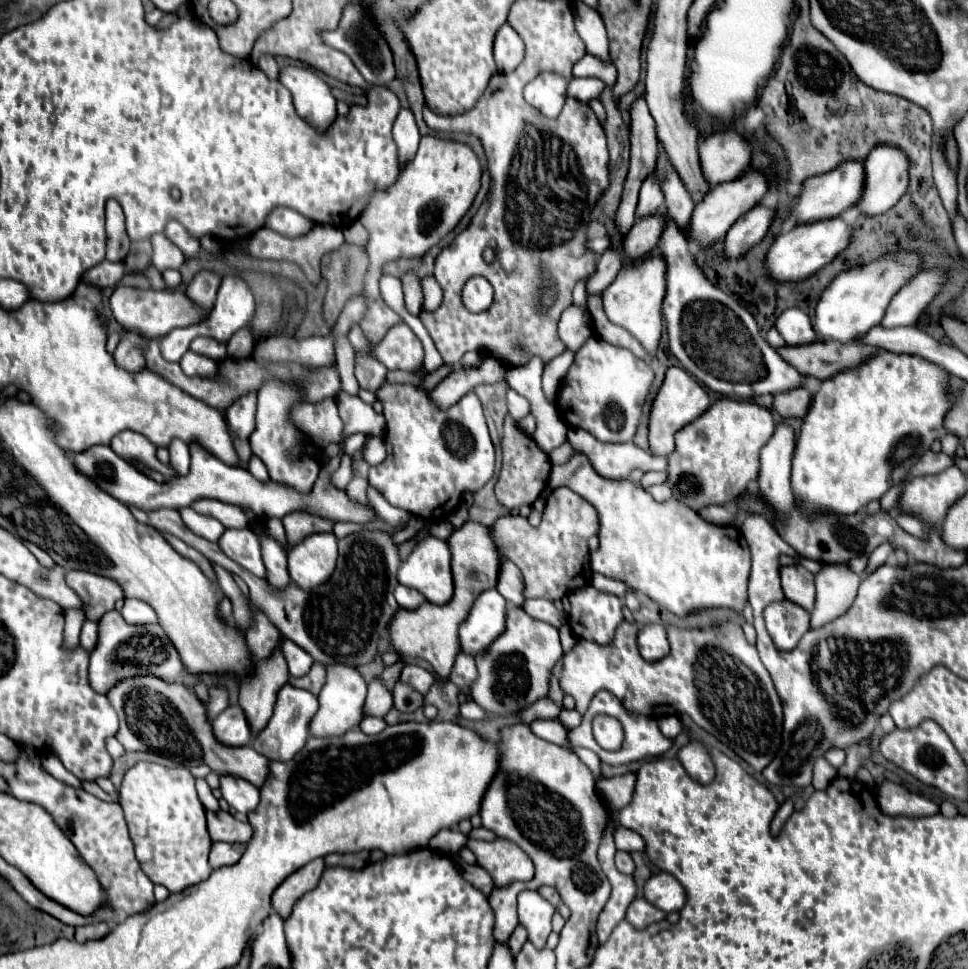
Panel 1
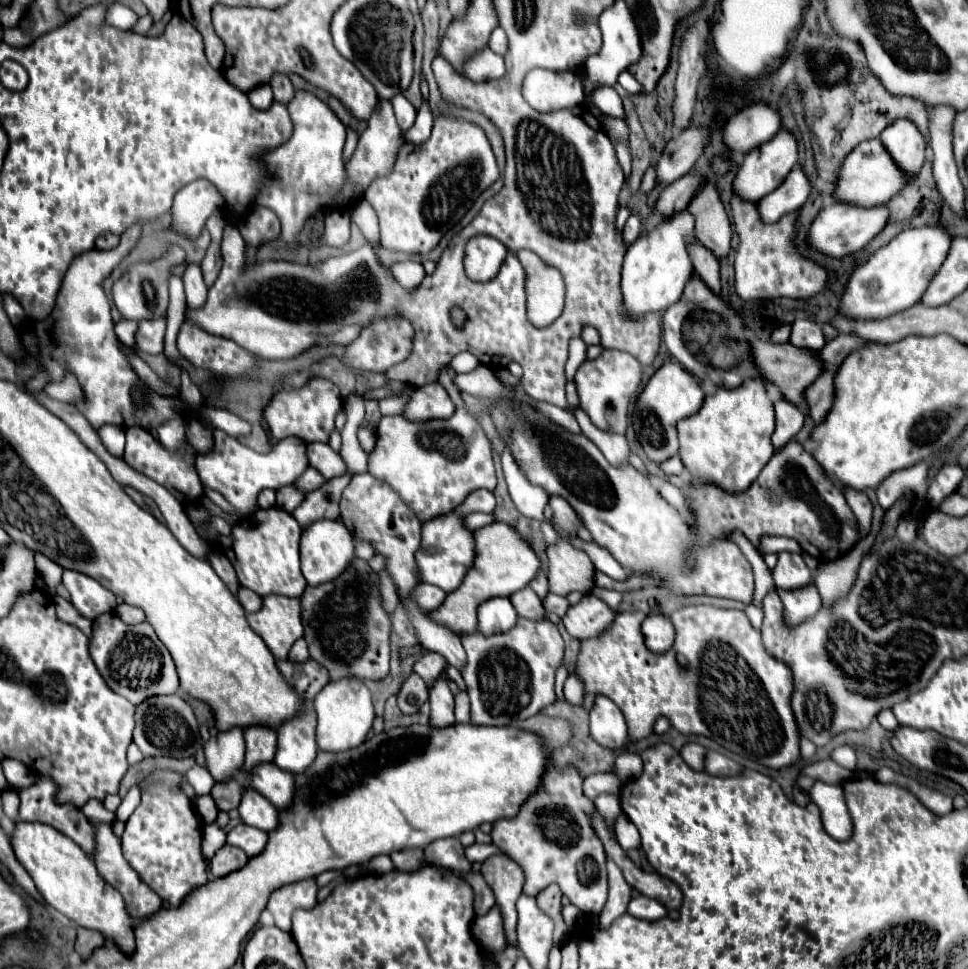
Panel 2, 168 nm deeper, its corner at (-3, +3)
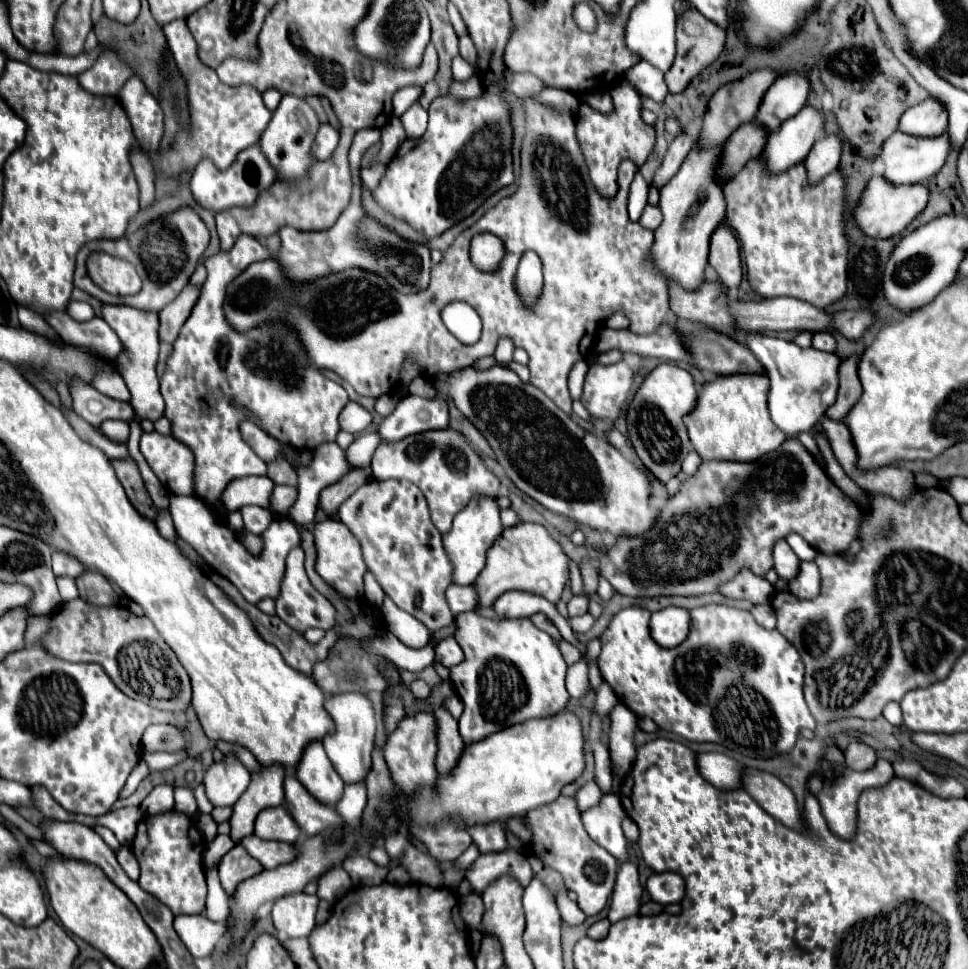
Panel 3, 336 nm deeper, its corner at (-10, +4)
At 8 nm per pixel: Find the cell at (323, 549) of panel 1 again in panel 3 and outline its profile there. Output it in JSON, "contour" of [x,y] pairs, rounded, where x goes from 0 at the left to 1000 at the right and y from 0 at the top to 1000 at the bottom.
{"contour":[[[339,535],[335,539],[329,539],[324,543],[324,557],[326,557],[326,590],[351,613],[355,615],[374,615],[376,613],[376,603],[374,603],[374,594],[378,590],[378,582],[374,576],[374,568],[372,568],[372,559],[368,557],[368,553],[362,549],[362,545],[357,541],[353,541],[347,535]]]}

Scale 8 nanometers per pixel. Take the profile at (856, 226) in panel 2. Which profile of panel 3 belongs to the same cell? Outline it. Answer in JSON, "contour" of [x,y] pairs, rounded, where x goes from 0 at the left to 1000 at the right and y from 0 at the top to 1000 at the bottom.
{"contour":[[[901,182],[890,204],[888,211],[882,217],[882,225],[886,229],[886,233],[903,246],[921,246],[926,241],[930,241],[959,211],[961,204],[961,196],[959,196],[959,186],[950,188],[950,190],[919,190],[917,186],[913,186],[911,182]]]}

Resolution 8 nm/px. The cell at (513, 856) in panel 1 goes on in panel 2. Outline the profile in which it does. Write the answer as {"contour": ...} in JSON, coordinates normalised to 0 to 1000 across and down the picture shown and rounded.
{"contour":[[[513,880],[513,882],[507,882],[505,886],[501,886],[501,891],[497,893],[497,903],[501,905],[503,913],[509,917],[511,928],[518,936],[524,973],[532,975],[534,973],[534,967],[532,967],[532,953],[534,953],[532,932],[534,932],[534,926],[538,924],[538,917],[542,911],[542,905],[540,905],[542,901],[526,882]]]}

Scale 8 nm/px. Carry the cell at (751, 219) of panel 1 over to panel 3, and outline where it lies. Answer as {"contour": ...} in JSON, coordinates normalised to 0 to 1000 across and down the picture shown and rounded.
{"contour":[[[853,138],[849,144],[841,149],[837,159],[833,161],[835,186],[847,188],[853,180],[857,180],[868,169],[870,144],[864,138]]]}

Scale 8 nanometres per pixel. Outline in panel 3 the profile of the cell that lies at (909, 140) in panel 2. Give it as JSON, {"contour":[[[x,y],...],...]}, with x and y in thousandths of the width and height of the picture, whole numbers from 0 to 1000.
{"contour":[[[963,99],[938,111],[930,122],[930,134],[940,140],[971,140],[977,132],[979,116],[975,116],[975,107],[967,105]]]}

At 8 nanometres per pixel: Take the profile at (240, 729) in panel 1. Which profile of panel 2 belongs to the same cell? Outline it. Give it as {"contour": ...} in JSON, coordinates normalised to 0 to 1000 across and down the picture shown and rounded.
{"contour":[[[249,750],[226,754],[212,767],[214,794],[222,806],[245,802],[253,785],[253,761]]]}

